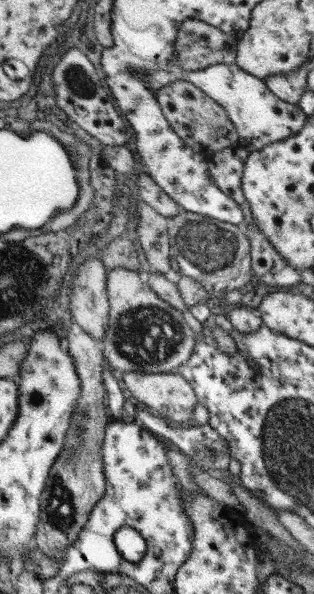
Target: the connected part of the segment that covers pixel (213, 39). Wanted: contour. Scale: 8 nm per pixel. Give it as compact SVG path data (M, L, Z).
M187 19L181 23L171 61L179 62L183 72L198 71L211 64L236 63L238 39L206 22Z

